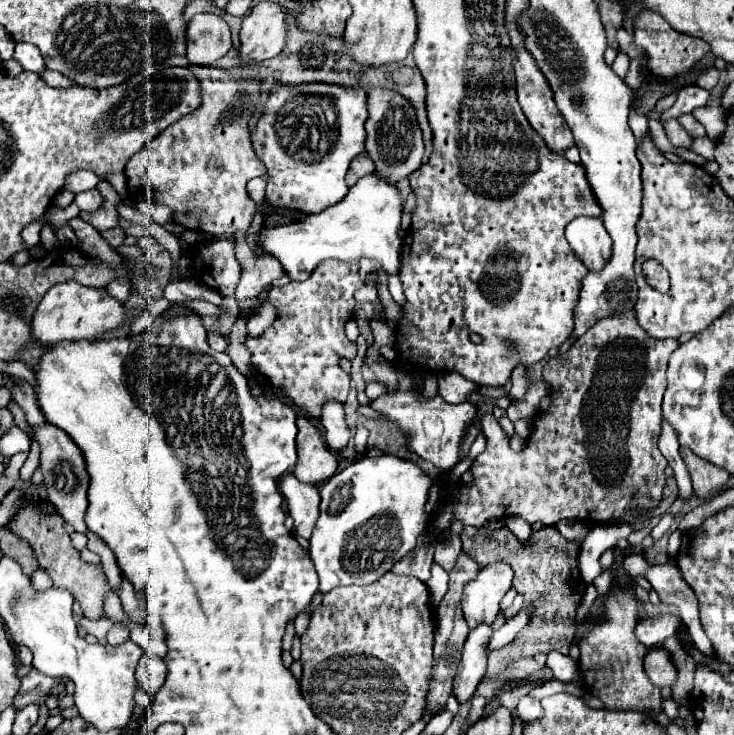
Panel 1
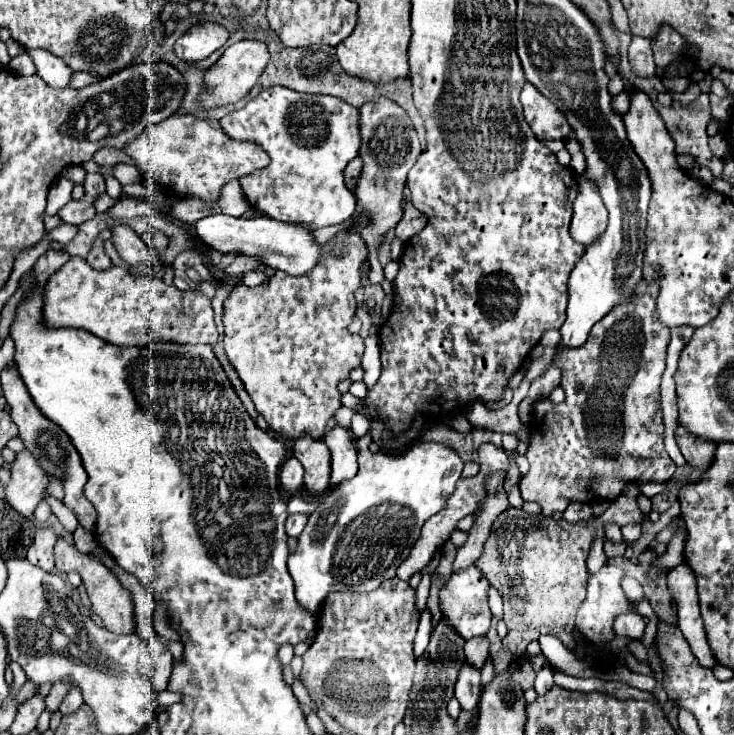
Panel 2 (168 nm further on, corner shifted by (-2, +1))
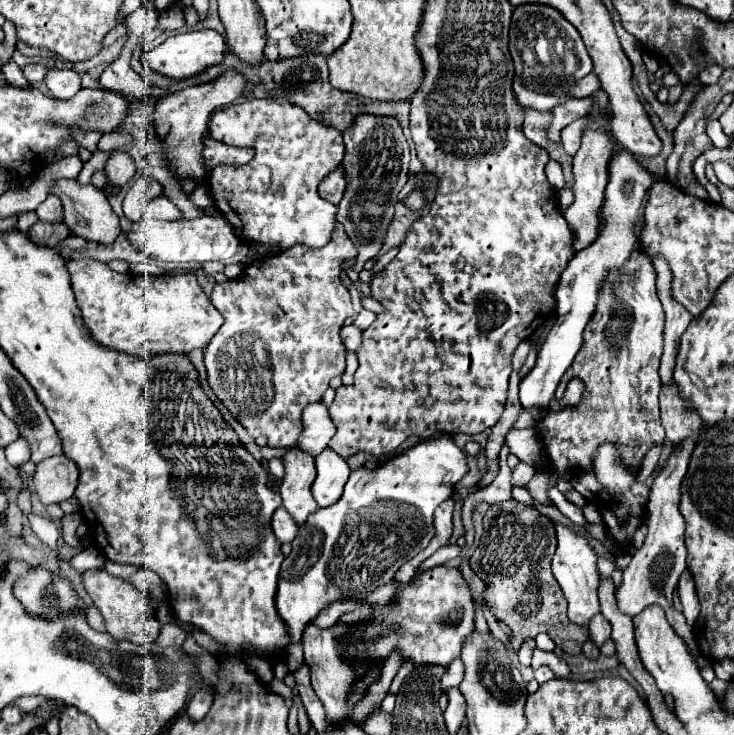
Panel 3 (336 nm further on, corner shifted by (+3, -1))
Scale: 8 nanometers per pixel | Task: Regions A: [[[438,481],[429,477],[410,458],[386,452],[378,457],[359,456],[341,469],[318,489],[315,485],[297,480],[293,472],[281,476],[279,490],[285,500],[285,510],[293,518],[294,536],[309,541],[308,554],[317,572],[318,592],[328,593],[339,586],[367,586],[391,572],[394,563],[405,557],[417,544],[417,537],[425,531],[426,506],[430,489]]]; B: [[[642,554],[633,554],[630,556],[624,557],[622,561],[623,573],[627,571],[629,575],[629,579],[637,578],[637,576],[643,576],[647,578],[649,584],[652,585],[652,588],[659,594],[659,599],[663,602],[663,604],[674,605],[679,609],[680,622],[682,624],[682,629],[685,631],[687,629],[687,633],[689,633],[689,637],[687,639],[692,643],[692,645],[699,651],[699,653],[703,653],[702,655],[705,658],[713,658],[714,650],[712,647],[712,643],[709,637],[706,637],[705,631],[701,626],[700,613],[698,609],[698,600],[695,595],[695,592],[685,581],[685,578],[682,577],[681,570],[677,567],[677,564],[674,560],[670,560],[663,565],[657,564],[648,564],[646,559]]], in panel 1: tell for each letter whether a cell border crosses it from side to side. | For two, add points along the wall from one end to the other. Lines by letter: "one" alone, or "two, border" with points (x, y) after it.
A: two, border (319, 489), (320, 500), (317, 517), (313, 521), (308, 539)
B: one

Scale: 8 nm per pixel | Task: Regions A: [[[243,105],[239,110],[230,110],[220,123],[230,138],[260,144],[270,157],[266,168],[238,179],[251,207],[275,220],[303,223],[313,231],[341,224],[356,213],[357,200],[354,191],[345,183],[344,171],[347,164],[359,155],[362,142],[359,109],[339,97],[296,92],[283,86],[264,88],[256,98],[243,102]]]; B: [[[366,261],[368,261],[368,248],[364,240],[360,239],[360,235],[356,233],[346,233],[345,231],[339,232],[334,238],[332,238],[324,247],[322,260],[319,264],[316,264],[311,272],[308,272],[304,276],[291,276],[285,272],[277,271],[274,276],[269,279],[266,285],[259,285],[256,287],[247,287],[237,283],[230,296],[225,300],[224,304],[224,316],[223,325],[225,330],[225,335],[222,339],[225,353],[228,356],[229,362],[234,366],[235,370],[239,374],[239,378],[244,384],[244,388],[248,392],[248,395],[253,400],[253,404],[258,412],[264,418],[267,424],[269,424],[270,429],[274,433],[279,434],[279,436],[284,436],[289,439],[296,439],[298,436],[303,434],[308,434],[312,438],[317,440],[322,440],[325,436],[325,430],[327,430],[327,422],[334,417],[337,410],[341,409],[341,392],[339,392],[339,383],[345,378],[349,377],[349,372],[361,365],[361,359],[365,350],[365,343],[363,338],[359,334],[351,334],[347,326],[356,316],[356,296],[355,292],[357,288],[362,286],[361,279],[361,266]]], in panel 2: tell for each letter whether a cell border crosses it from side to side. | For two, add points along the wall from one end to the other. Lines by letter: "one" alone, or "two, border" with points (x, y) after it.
A: one
B: one

